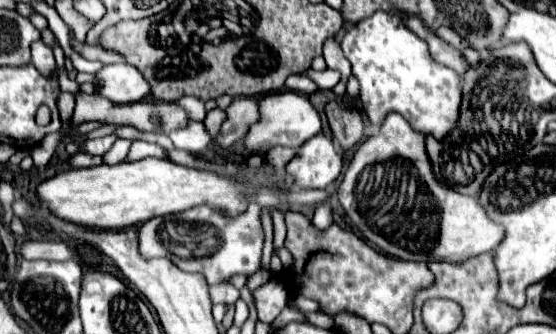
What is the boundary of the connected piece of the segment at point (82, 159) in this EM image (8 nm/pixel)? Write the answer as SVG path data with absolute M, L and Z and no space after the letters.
M77 153L77 155L71 155L69 157L69 167L91 167L91 165L99 165L103 163L103 157L95 157L95 155L89 155L89 153Z

